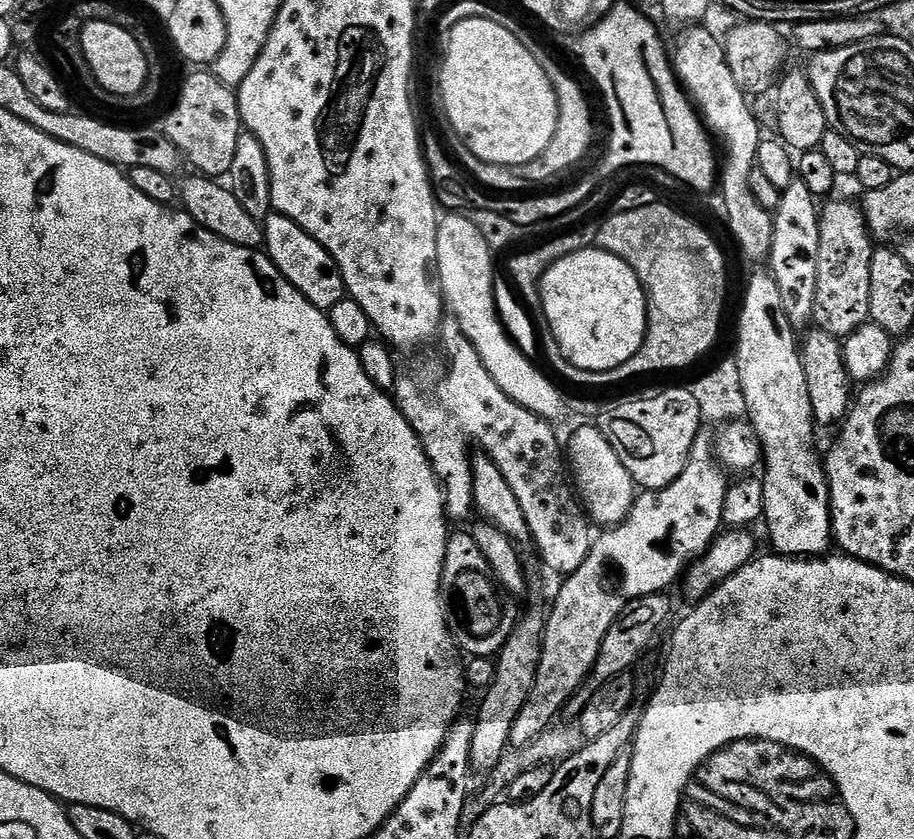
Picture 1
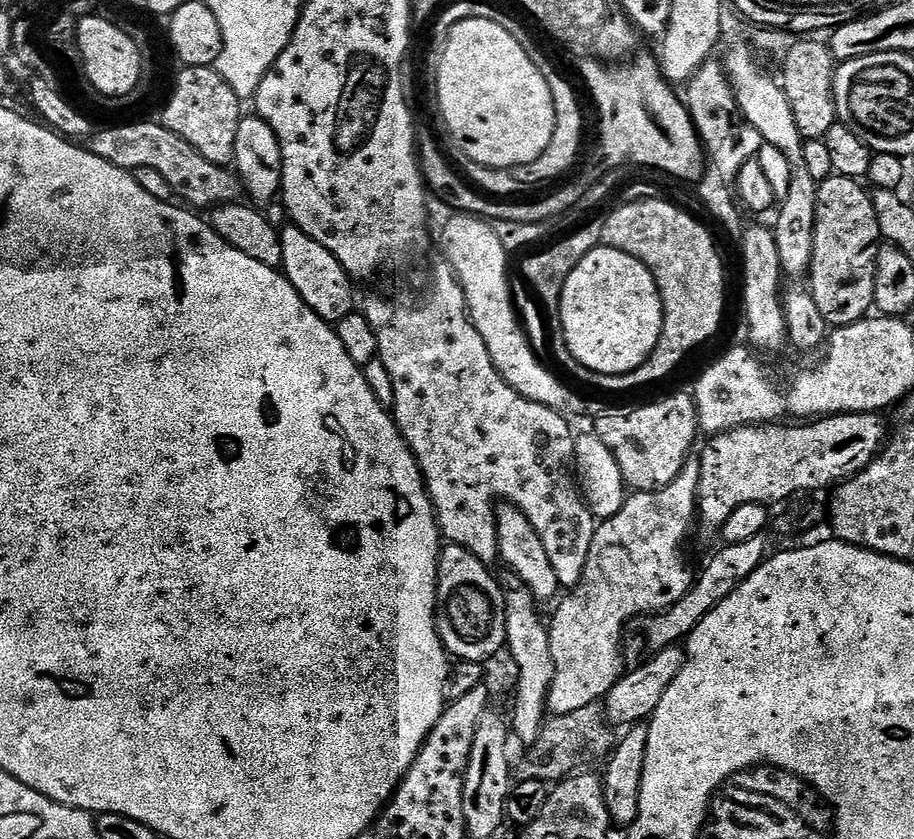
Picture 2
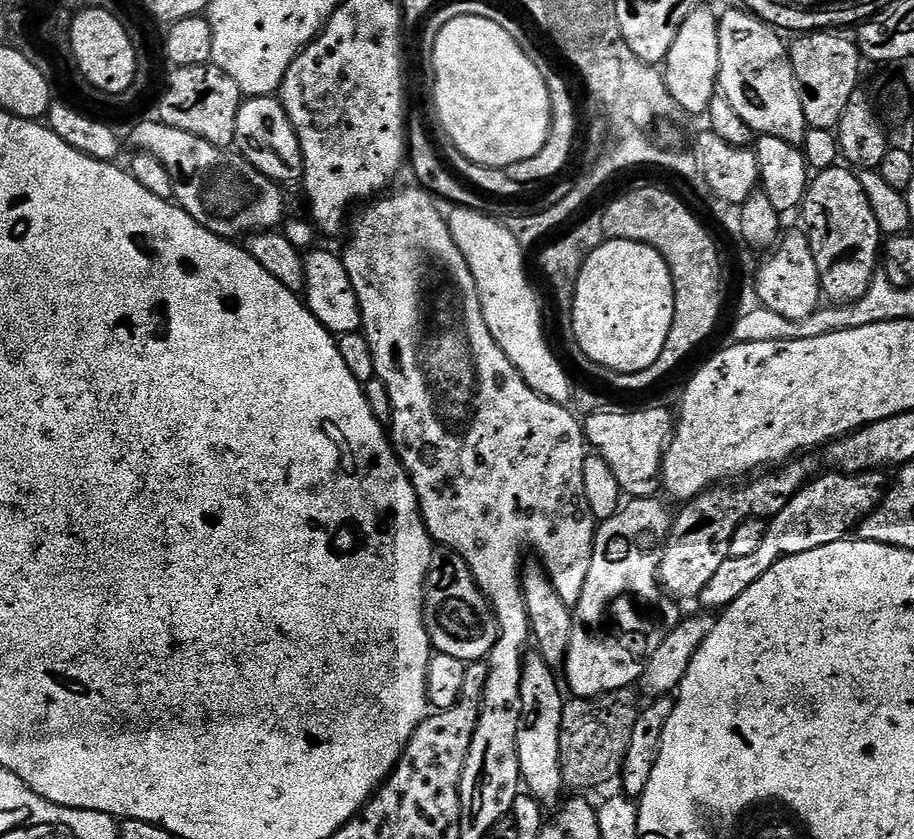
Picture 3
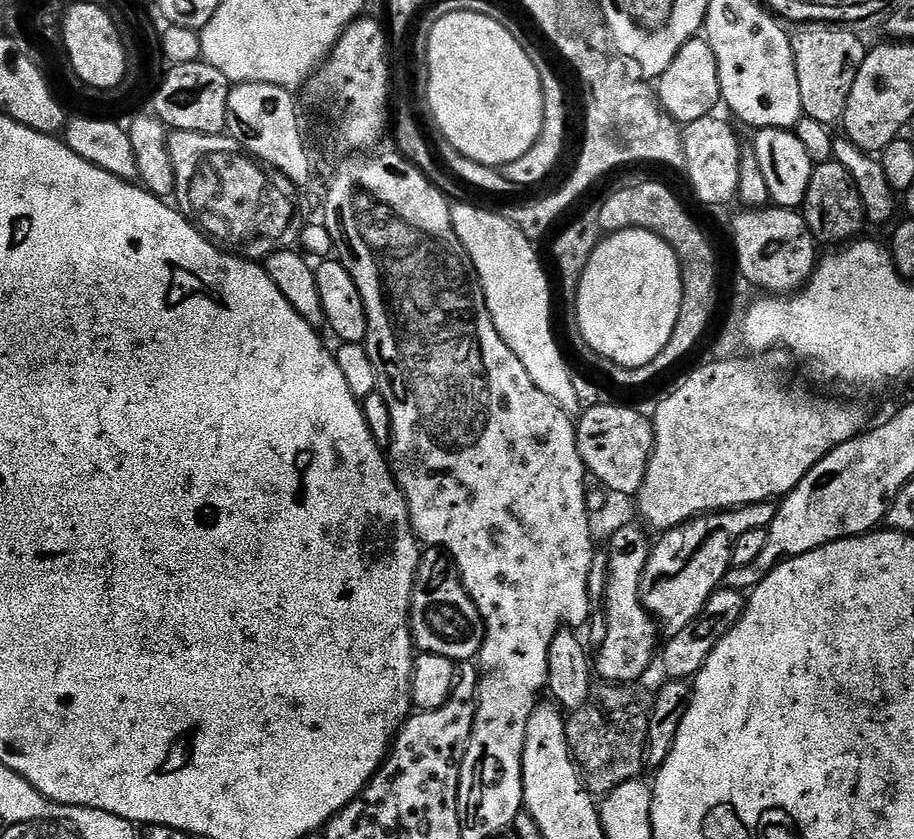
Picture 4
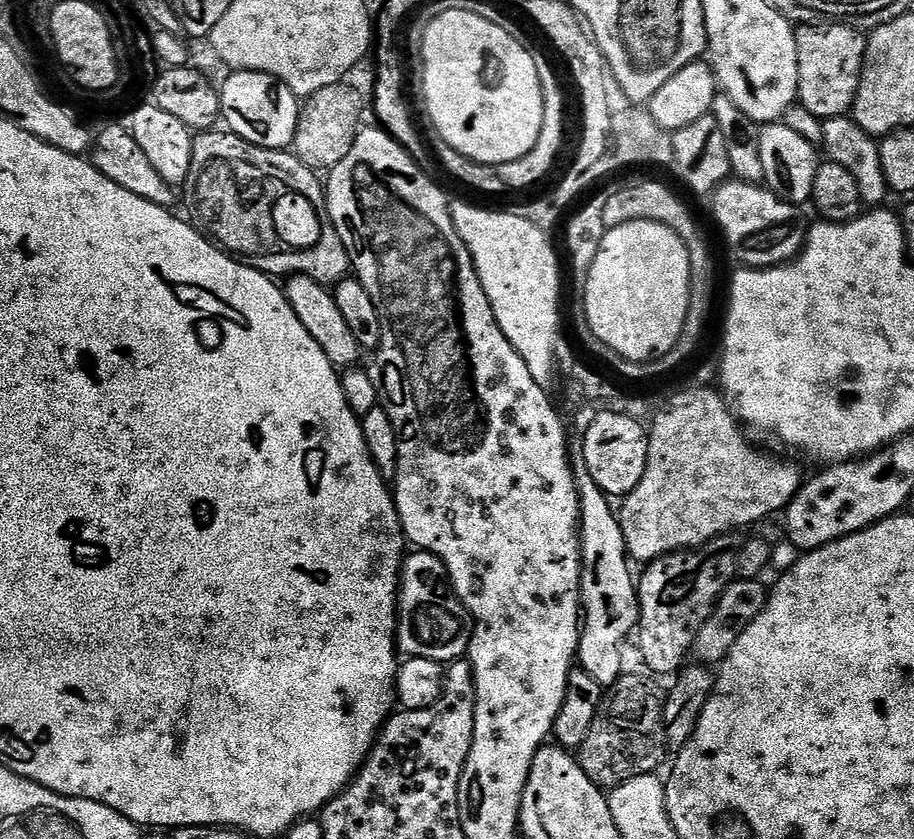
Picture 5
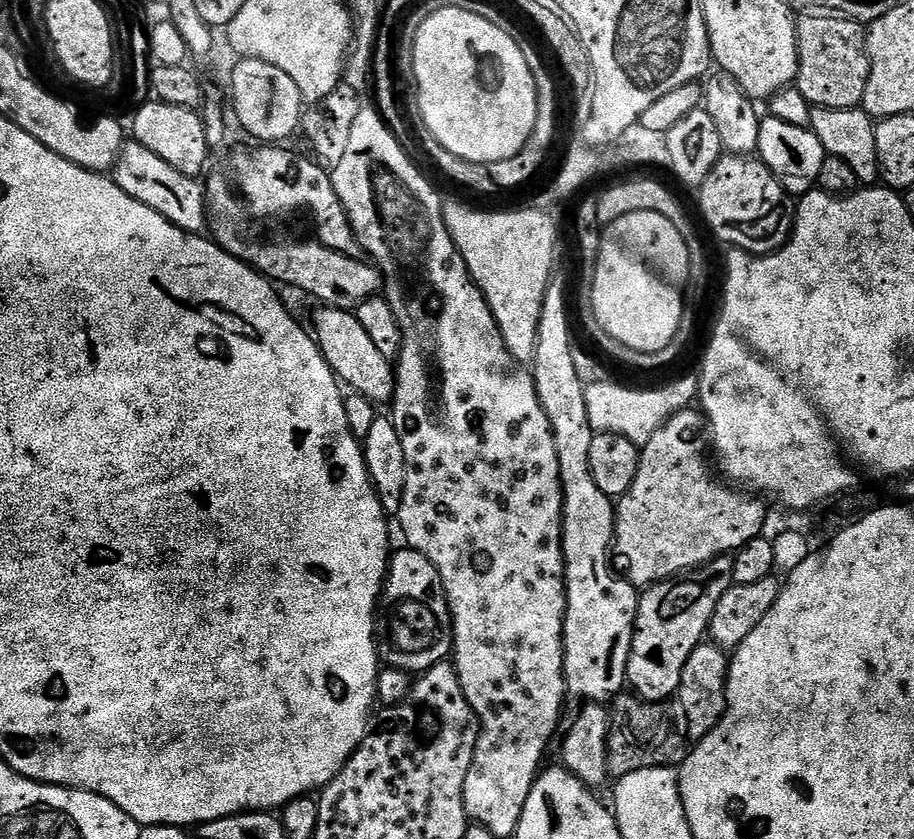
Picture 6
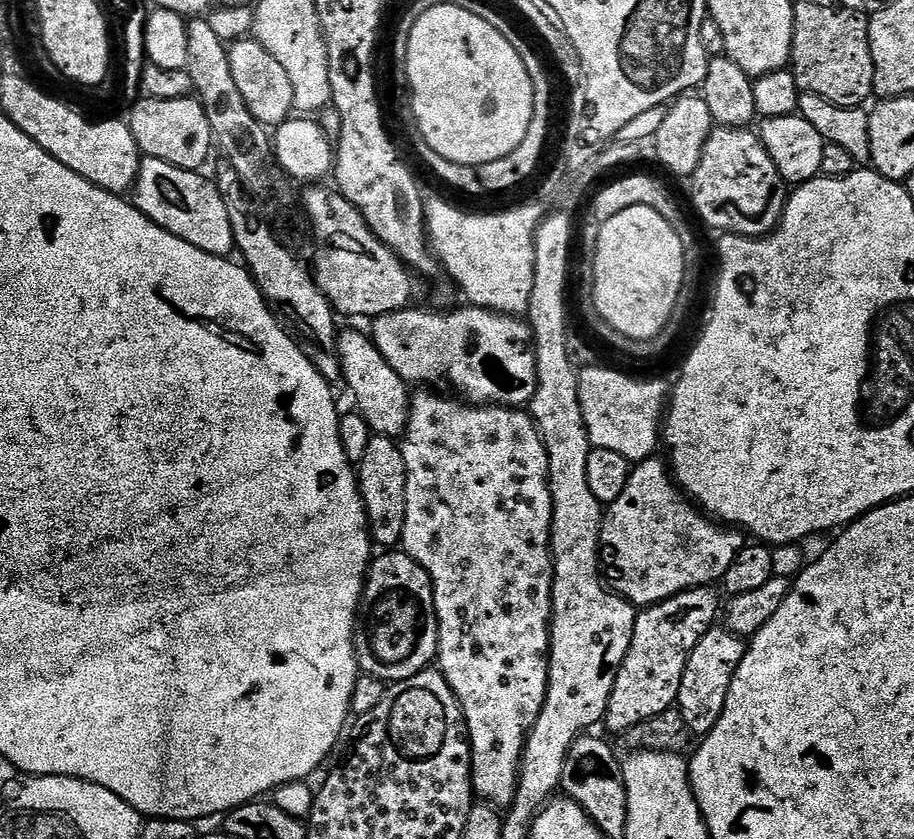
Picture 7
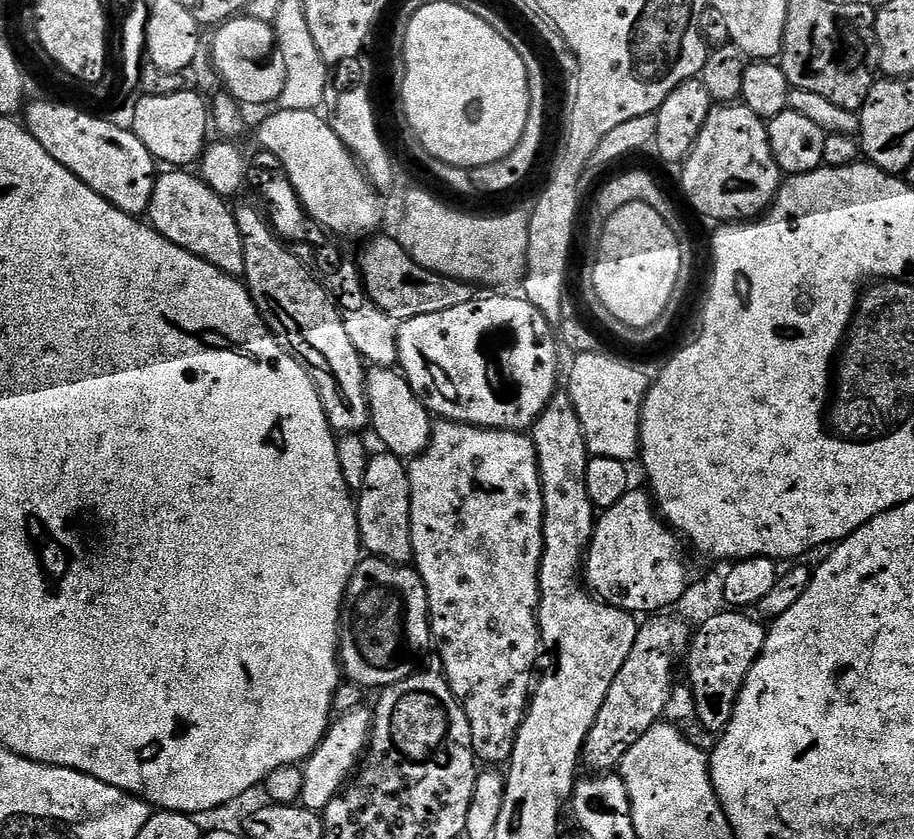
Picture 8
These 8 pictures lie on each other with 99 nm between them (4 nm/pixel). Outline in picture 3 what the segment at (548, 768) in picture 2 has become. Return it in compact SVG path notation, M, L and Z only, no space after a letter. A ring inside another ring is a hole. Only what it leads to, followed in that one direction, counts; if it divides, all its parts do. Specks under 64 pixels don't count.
M623 688L617 692L606 692L589 700L572 698L564 705L562 730L560 731L560 769L565 785L571 788L600 788L617 779L624 765L626 752L630 750L630 736L634 734L634 722L640 716L635 691Z

